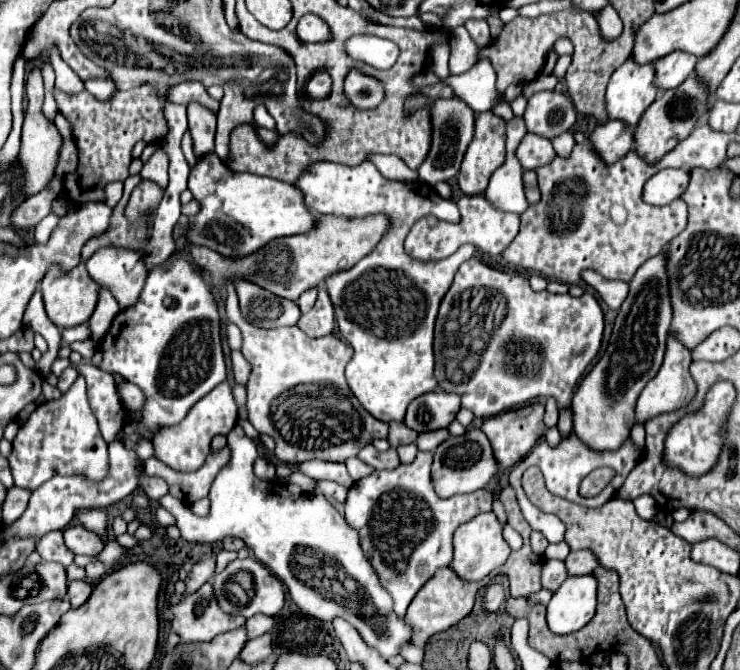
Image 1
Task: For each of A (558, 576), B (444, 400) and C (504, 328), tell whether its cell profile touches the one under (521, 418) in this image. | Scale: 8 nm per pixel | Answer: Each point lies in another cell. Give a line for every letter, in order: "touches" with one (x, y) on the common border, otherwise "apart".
A: apart
B: apart
C: touches (513, 409)

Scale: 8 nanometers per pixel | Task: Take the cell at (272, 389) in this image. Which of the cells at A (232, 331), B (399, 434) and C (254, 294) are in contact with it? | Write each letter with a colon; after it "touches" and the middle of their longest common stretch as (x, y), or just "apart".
A: touches (240, 331)
B: touches (387, 431)
C: touches (250, 322)

